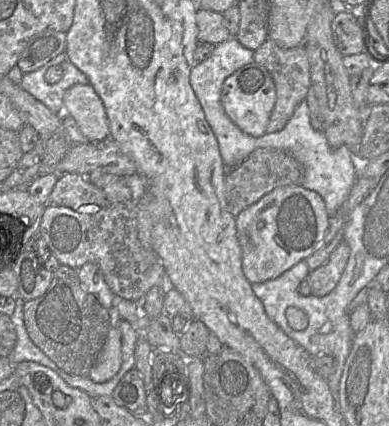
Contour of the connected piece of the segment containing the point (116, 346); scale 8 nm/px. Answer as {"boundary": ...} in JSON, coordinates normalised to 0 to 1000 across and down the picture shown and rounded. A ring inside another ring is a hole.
{"boundary":[[[290,763],[247,852],[231,871],[229,887],[247,899],[267,899],[288,890],[314,857],[311,817],[311,777]]]}

